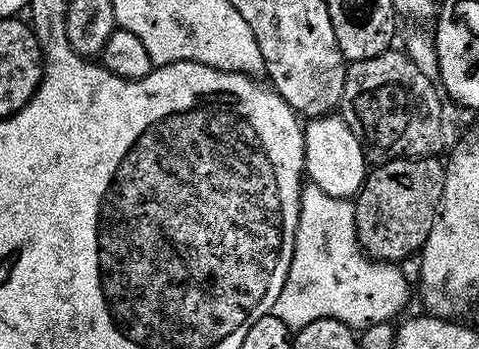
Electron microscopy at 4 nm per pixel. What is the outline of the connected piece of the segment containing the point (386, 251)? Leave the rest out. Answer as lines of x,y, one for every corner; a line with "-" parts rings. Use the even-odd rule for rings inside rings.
392,159
384,163
377,172
368,175
359,197
357,207
357,235
362,247
369,256
379,262
390,264
404,263
404,258
420,255
424,250
431,232
435,228
445,200
445,184
448,169
442,159

